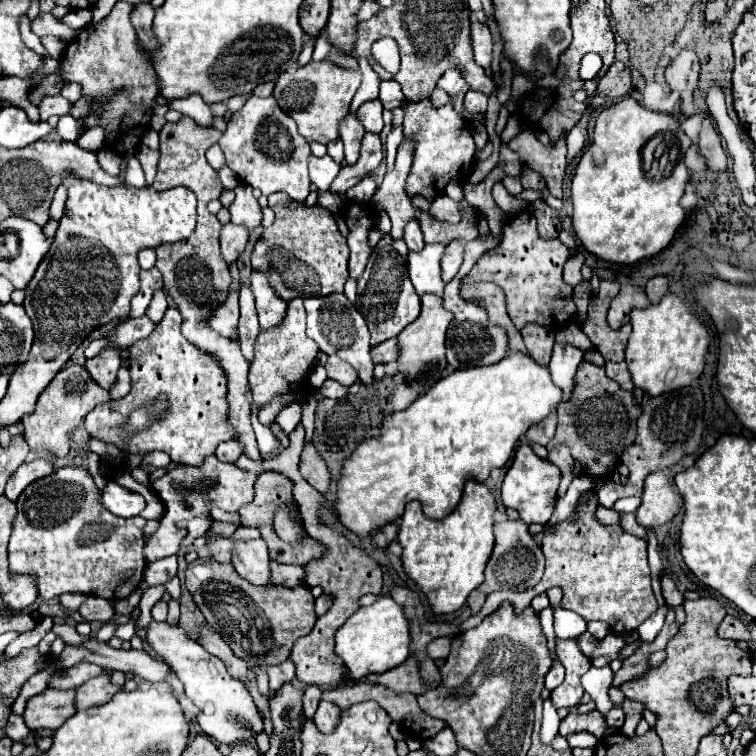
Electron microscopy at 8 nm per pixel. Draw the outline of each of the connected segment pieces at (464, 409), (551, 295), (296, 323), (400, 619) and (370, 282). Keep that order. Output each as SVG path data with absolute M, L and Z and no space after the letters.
M520 352L508 354L492 366L456 370L436 382L428 394L416 398L406 410L384 416L380 434L376 436L378 444L374 444L372 436L364 438L354 448L342 464L332 510L340 518L340 524L358 538L366 538L382 526L398 520L408 500L418 500L426 518L442 520L458 506L466 480L484 482L492 468L502 468L508 462L516 440L532 424L538 424L560 400L562 390L552 382L548 368Z
M524 210L506 222L502 242L480 256L480 260L466 274L464 284L498 284L506 292L508 314L518 332L526 324L538 324L548 330L556 330L570 322L576 312L576 306L572 302L572 286L568 286L562 278L562 268L568 256L570 250L560 240L542 240L538 236L534 214Z
M294 298L288 304L288 320L284 320L284 326L280 330L262 330L256 340L254 350L254 362L250 364L250 388L254 394L254 400L260 404L260 408L270 402L272 396L284 394L286 402L296 402L298 392L306 392L308 376L314 370L318 344L306 336L306 310L304 300Z
M380 596L372 606L354 612L338 630L334 652L342 658L348 678L344 682L354 682L368 674L382 674L406 662L410 646L410 624L404 616L404 608L396 604L390 596Z
M374 250L364 274L358 278L356 308L368 322L372 344L396 338L420 314L420 298L412 290L412 282L406 272L406 256L408 250Z

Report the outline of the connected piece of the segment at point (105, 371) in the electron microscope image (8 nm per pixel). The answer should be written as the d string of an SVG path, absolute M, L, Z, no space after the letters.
M104 350L100 356L86 360L86 370L92 374L92 380L102 386L102 388L110 388L116 380L116 372L120 368L120 354L116 350Z

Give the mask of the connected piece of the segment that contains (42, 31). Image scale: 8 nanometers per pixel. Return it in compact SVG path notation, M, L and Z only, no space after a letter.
M40 12L32 20L30 28L36 36L46 36L46 34L54 34L58 38L72 38L74 36L74 30L70 30L68 26L60 26L60 20L52 18L52 14L48 14L48 12Z

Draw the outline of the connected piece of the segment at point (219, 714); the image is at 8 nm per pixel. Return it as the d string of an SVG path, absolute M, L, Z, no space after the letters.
M150 622L148 640L184 684L186 696L200 708L196 720L208 736L228 746L254 744L256 736L262 732L262 718L246 686L228 674L220 658L208 654L198 642L190 640L182 628L170 626L166 622Z

